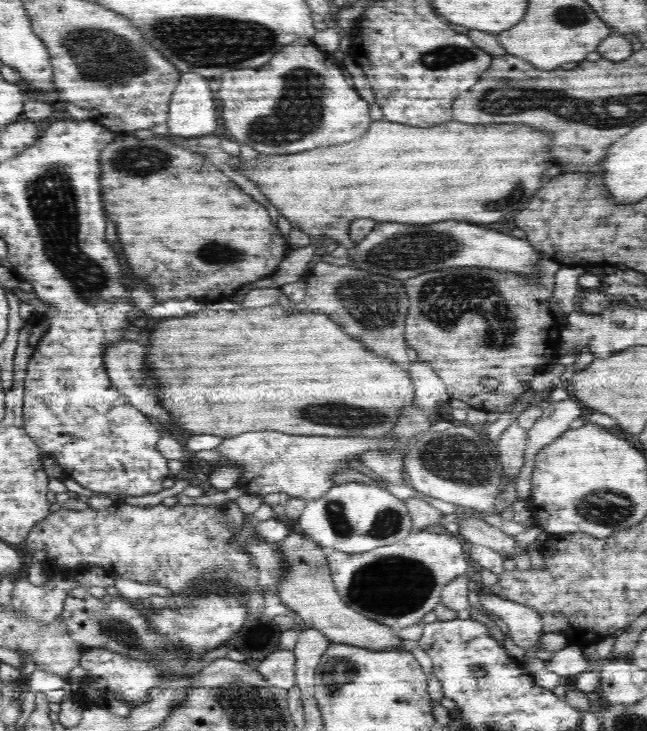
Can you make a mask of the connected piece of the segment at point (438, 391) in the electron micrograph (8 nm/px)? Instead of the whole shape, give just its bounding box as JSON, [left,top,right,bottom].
[409,360,450,418]

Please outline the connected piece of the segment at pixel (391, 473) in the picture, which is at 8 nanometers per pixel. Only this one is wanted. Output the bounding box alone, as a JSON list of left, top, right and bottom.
[359,450,403,486]

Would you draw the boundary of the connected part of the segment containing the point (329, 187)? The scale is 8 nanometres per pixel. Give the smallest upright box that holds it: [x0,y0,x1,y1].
[236,122,552,250]

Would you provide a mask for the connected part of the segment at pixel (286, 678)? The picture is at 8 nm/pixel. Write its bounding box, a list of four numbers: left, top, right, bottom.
[257,650,297,690]

